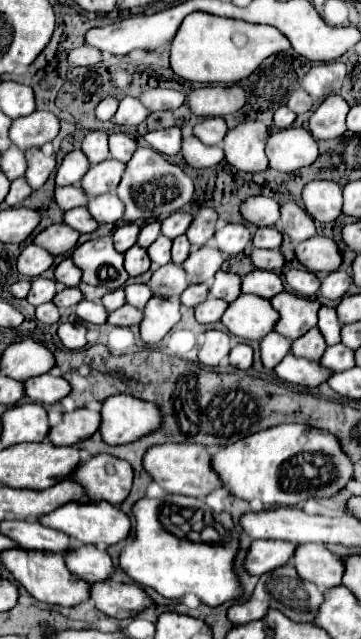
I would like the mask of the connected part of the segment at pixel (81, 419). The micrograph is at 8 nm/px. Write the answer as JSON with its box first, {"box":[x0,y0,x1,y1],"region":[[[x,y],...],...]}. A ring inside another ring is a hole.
{"box":[48,409,100,445],"region":[[[76,409],[72,413],[64,413],[64,421],[50,429],[48,441],[54,445],[76,445],[92,437],[98,431],[100,421],[100,413],[90,409]]]}

